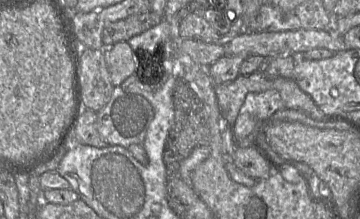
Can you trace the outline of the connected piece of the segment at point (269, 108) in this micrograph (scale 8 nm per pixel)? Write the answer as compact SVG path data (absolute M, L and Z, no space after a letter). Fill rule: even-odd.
M277 90L248 93L233 125L232 132L238 140L248 140L263 134L263 126L285 104Z

